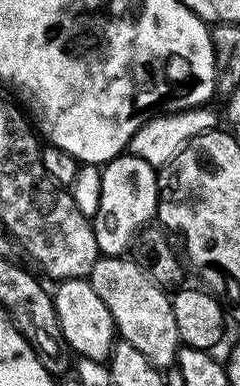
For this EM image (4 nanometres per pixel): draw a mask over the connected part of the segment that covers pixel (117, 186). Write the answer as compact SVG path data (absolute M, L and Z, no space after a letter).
M126 151L107 161L101 171L100 207L92 219L96 247L101 256L120 257L135 244L138 234L155 220L160 200L159 170Z

